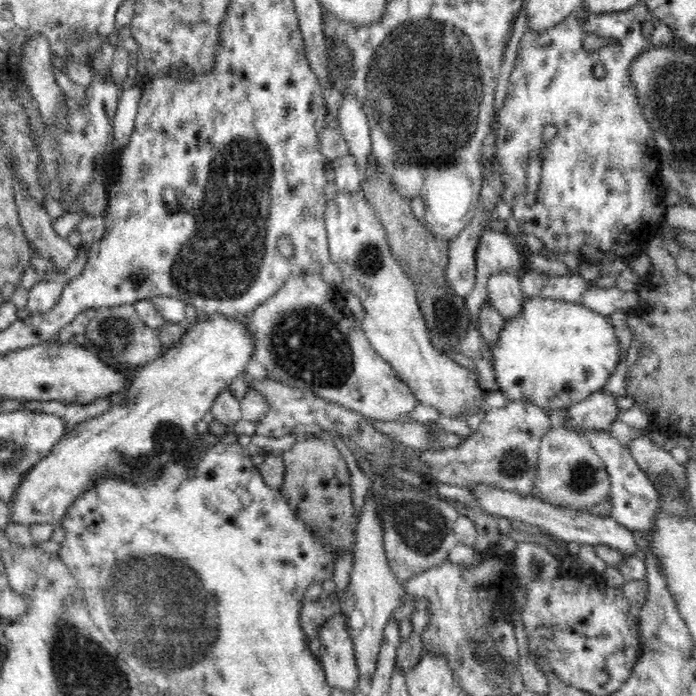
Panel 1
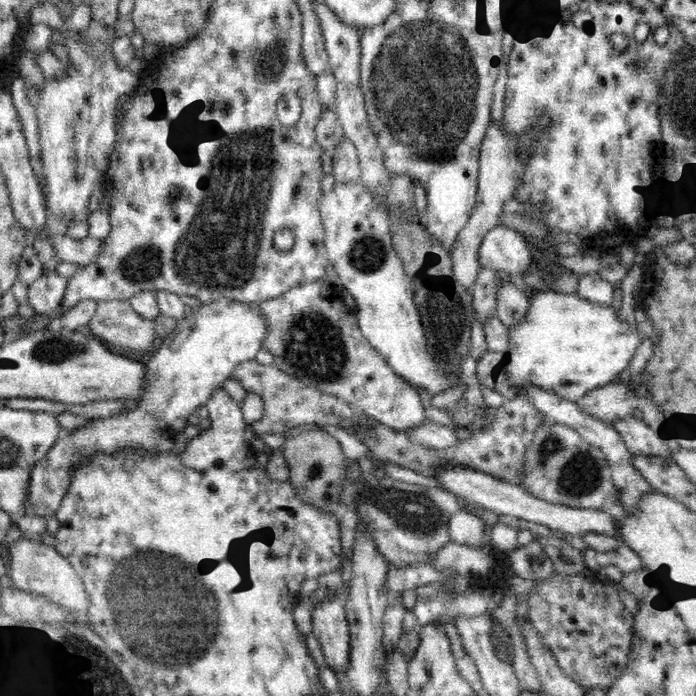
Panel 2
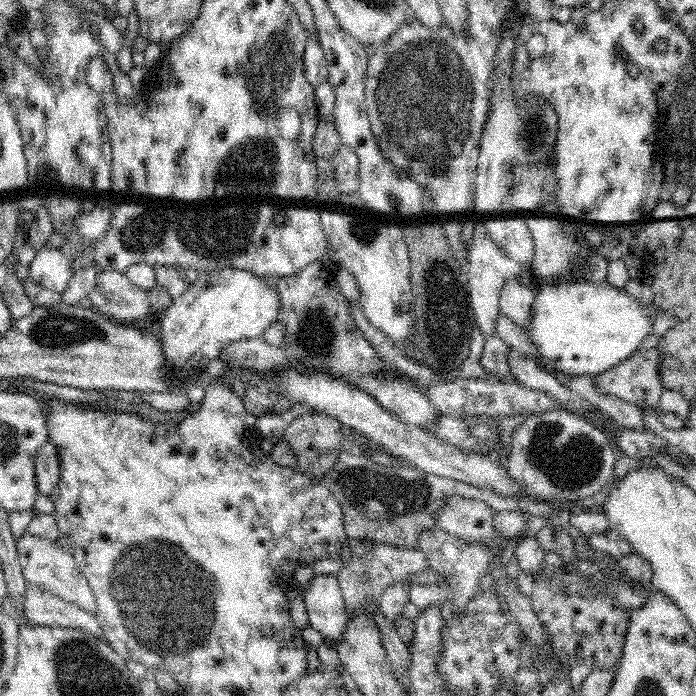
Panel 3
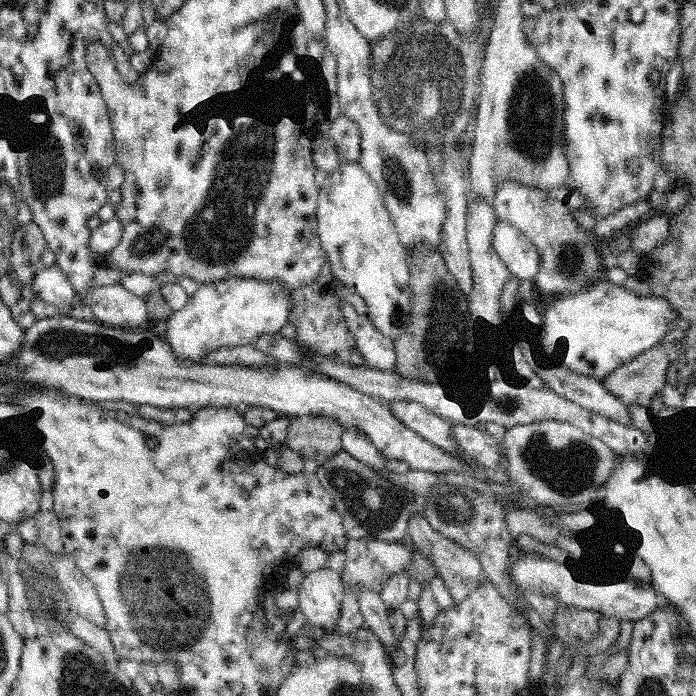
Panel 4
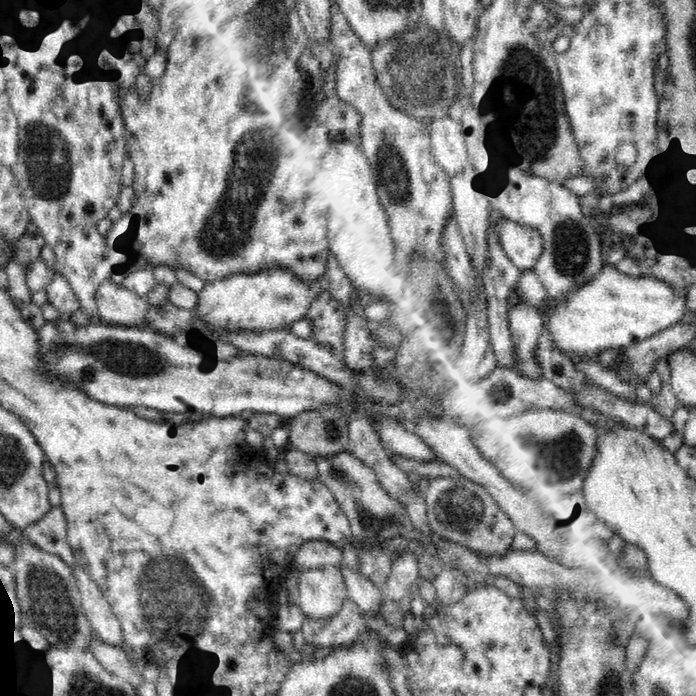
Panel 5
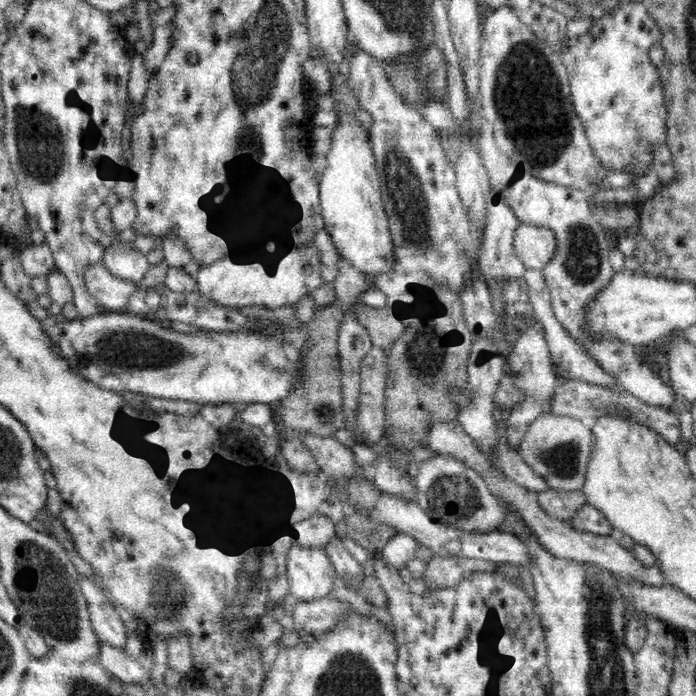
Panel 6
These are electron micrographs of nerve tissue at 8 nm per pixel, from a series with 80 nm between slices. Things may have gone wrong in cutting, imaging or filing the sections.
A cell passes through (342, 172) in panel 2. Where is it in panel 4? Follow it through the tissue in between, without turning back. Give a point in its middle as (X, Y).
(344, 132)

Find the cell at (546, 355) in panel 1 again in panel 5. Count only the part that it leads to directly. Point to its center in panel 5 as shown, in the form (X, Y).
(614, 311)

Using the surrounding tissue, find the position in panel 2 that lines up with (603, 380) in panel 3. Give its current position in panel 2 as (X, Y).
(603, 390)

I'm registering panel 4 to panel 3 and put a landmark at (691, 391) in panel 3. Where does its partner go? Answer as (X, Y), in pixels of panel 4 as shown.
(691, 401)

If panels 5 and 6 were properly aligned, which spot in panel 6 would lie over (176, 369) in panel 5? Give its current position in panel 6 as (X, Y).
(170, 362)

